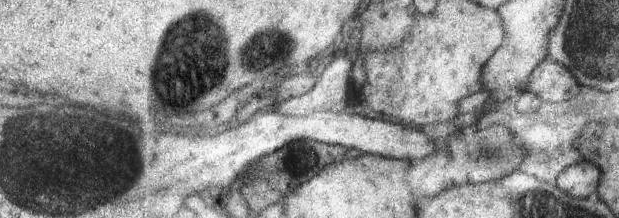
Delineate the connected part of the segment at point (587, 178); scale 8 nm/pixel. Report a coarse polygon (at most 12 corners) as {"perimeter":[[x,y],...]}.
{"perimeter":[[582,162],[562,178],[562,188],[578,198],[601,186],[602,169]]}

